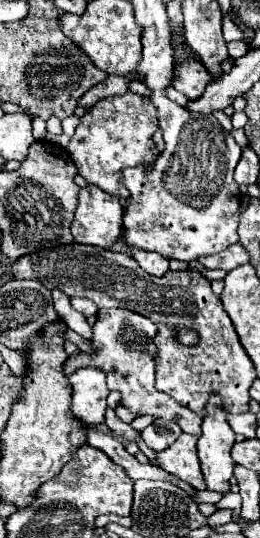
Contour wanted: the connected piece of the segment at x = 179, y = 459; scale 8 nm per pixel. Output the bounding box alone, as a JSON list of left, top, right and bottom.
[157,433,205,489]

